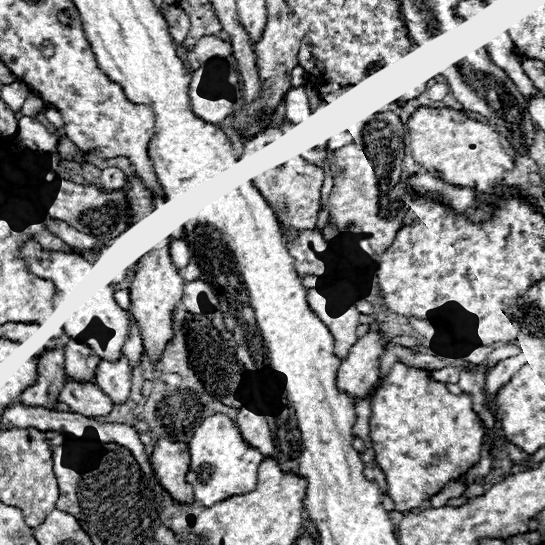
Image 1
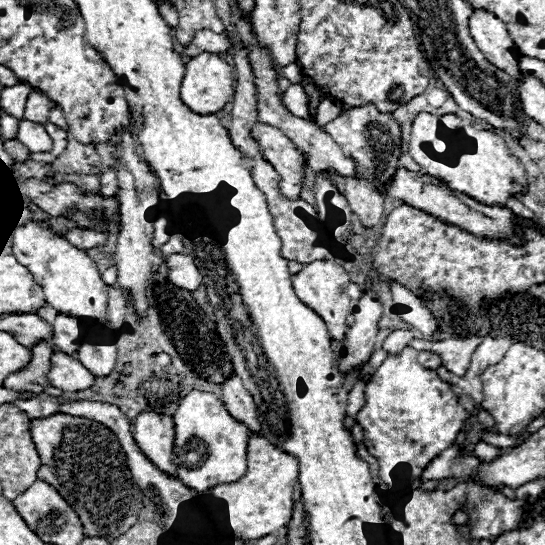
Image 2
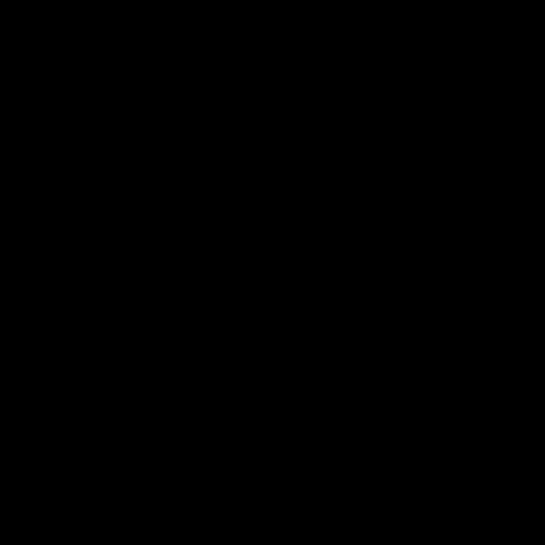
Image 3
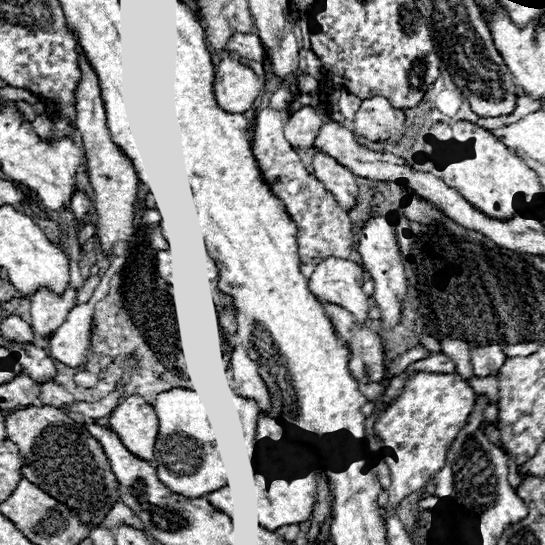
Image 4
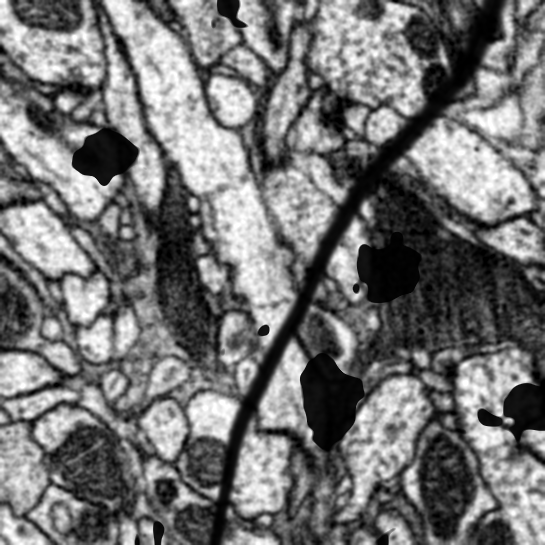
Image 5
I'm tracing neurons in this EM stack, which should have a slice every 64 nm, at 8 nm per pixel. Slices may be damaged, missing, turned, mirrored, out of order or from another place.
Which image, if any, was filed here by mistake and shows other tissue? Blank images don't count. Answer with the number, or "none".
none

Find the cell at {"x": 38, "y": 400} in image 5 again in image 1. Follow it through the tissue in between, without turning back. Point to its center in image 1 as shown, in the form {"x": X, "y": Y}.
{"x": 52, "y": 375}

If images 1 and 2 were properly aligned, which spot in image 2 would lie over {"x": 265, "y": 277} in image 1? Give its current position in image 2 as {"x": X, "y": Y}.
{"x": 251, "y": 256}

